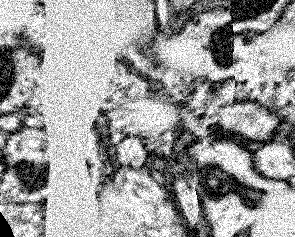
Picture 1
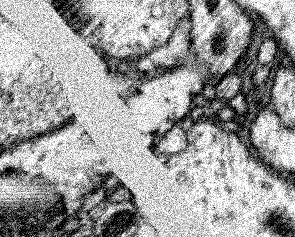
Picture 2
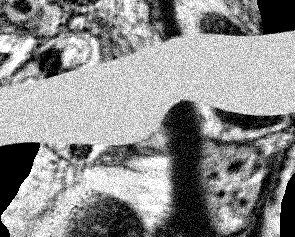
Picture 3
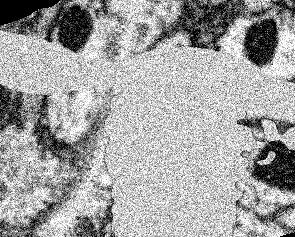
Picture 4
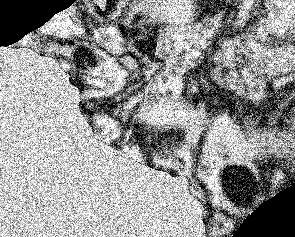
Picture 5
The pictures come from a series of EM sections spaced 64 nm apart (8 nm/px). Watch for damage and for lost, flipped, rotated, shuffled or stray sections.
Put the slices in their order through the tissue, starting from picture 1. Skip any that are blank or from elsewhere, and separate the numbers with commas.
1, 3, 5, 4, 2

